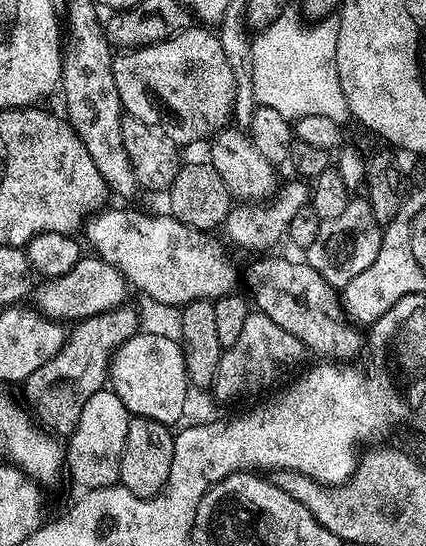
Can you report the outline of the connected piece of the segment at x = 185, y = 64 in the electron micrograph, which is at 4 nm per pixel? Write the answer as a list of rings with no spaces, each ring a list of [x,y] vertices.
[[[213,29],[181,30],[173,38],[165,38],[151,46],[140,46],[114,54],[112,72],[116,80],[116,92],[122,101],[123,111],[144,124],[159,126],[179,144],[198,142],[201,138],[209,139],[220,130],[227,129],[234,112],[234,82],[232,69],[221,47],[219,35]]]

